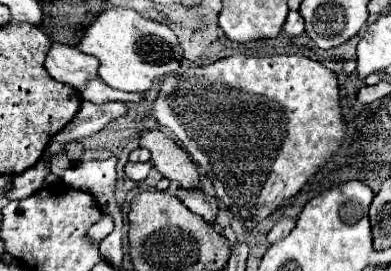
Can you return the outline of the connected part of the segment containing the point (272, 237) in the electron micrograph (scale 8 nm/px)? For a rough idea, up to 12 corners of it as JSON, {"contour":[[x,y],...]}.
{"contour":[[284,217],[268,233],[268,243],[278,239],[294,229],[296,219]]}

